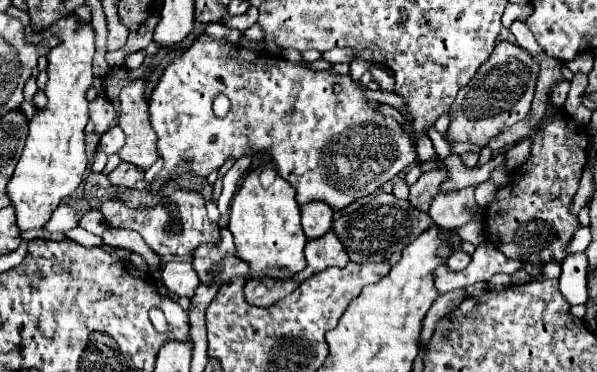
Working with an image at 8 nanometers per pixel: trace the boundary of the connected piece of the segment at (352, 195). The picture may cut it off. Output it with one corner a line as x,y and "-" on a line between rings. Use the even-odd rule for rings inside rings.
199,35
193,45
165,69
149,99
149,113
151,125
159,137
159,155
165,161
151,191
159,191
161,185
175,175
175,167
181,159
193,161
193,173
209,175
229,157
239,159
247,151
255,153
265,149
271,153
279,175
295,187
301,205
309,201
325,201
333,209
343,209
355,199
373,193
417,159
415,147
401,125
393,117
387,117
385,121
385,115
367,107
363,89
359,83
353,83
349,75
303,69
291,61
275,61
265,53
253,53
229,41
215,41
209,35
-
335,83
341,85
341,93
333,91
-
219,93
227,95
231,101
231,111
223,119
215,117
211,109
211,103

